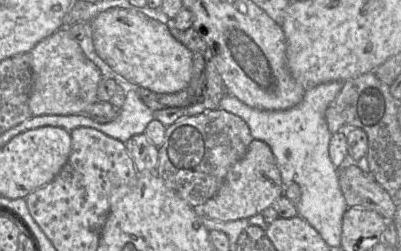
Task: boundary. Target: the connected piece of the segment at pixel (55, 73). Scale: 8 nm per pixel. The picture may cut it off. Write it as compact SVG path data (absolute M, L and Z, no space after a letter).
M61 28L39 42L30 54L32 89L28 104L33 116L83 114L98 101L97 89L102 74L70 36L68 28Z

